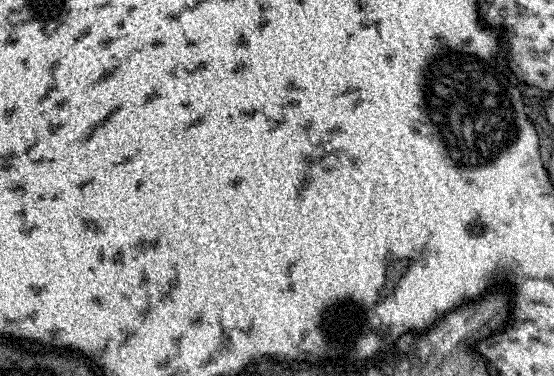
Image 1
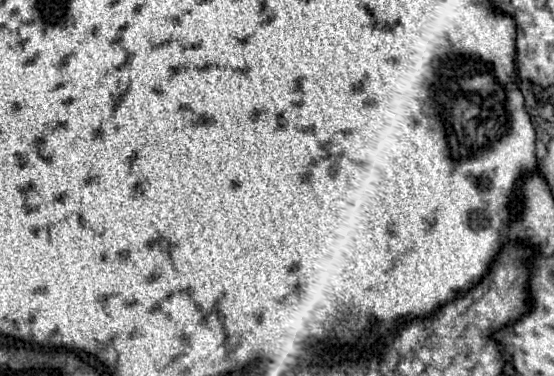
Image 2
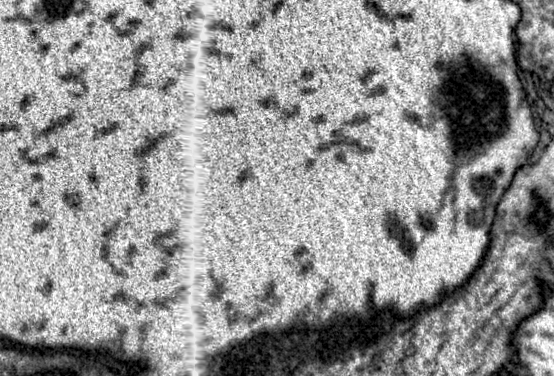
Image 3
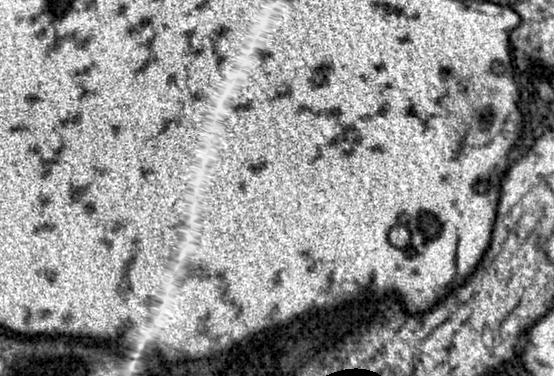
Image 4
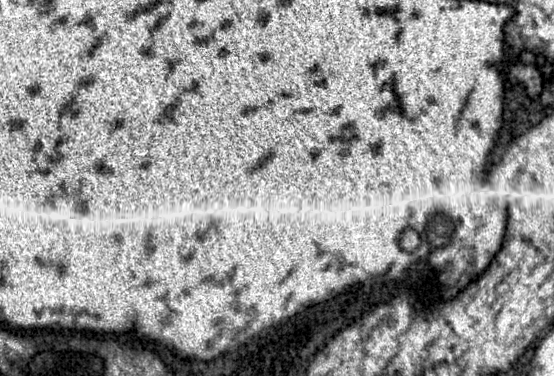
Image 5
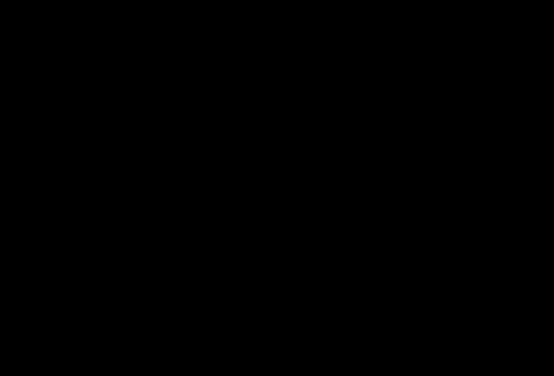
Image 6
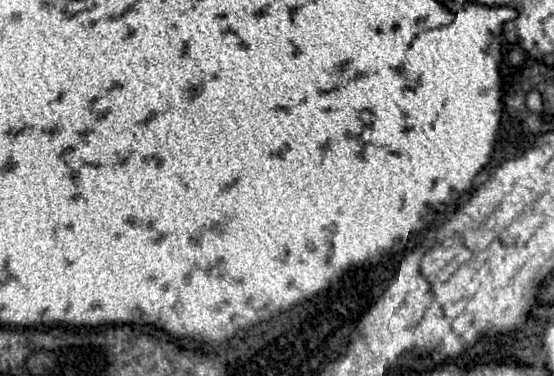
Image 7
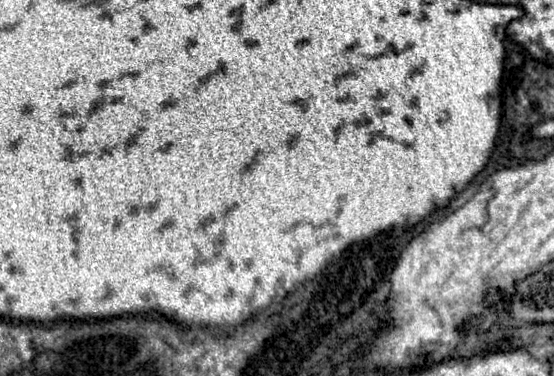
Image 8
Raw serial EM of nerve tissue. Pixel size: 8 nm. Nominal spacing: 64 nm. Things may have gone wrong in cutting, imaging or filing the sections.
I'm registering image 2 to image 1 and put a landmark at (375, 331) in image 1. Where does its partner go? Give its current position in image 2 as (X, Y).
(376, 328)

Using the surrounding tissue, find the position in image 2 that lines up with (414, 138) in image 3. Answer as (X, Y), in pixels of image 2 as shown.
(413, 137)

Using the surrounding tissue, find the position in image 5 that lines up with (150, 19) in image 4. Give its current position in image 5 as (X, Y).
(144, 12)

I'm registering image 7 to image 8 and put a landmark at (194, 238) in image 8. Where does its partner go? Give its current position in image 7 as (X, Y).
(195, 246)

